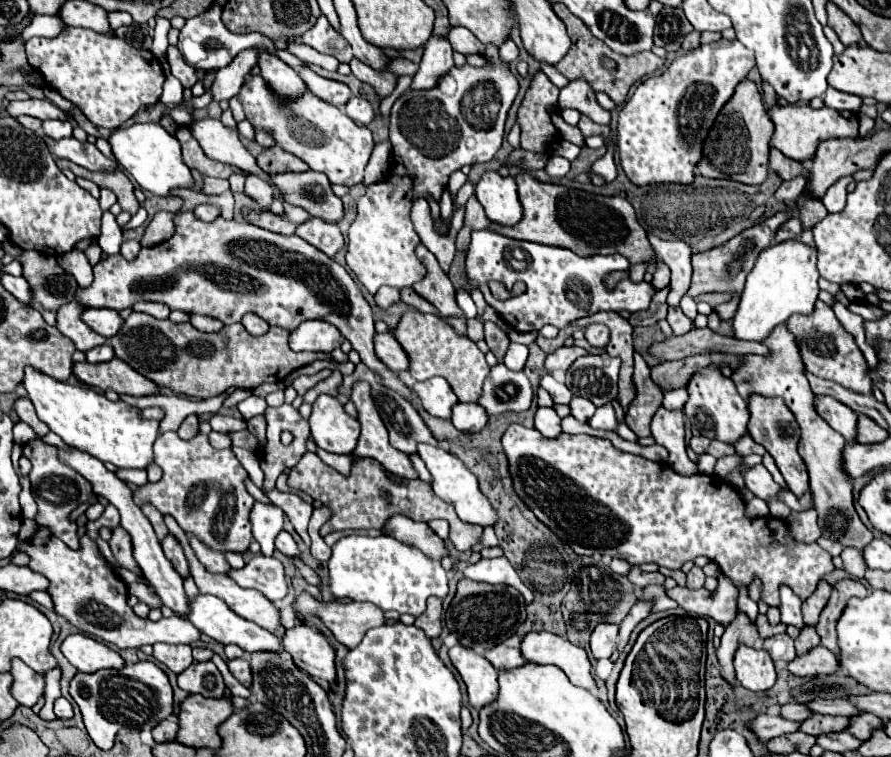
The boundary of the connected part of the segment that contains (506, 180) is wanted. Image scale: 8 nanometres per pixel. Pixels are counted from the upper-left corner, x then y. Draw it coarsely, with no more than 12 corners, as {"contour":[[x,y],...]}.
{"contour":[[487,171],[475,195],[491,223],[523,219],[513,177]]}

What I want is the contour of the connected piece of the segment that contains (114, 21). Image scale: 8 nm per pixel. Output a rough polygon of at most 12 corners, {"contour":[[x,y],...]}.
{"contour":[[113,11],[107,15],[111,29],[131,25],[131,15],[125,11]]}

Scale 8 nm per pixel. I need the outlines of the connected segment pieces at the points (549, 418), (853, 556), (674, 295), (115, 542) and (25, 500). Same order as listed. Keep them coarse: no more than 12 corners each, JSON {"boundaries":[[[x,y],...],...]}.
{"boundaries":[[[537,409],[535,429],[549,439],[563,433],[559,415]],[[854,547],[841,553],[845,571],[861,580],[866,571],[861,553]],[[647,234],[671,269],[667,305],[679,307],[691,281],[691,247],[681,239]],[[121,525],[109,545],[121,567],[139,571],[131,555],[131,539]],[[27,457],[19,459],[21,485],[19,503],[23,517],[33,519],[37,513],[31,491]]]}

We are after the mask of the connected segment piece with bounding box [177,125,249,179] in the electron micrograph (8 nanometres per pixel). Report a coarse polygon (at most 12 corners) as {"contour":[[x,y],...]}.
{"contour":[[187,125],[177,129],[183,161],[201,175],[229,179],[249,175],[239,167],[209,159]]}

